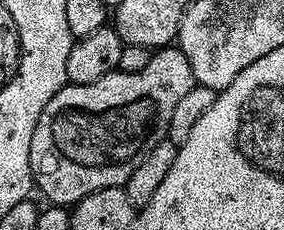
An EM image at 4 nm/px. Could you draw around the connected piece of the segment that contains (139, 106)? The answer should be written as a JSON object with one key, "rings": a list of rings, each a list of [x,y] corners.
{"rings":[[[176,45],[153,50],[150,62],[139,73],[122,73],[117,69],[106,77],[98,77],[98,81],[90,81],[90,85],[68,83],[61,91],[54,93],[54,97],[50,97],[46,109],[42,109],[42,117],[38,117],[38,125],[34,125],[34,137],[30,137],[30,169],[35,190],[37,192],[40,190],[48,198],[49,204],[75,205],[82,197],[86,197],[90,193],[98,193],[98,189],[123,187],[124,182],[130,177],[130,173],[134,173],[134,169],[138,169],[142,157],[146,157],[146,153],[150,153],[150,149],[154,149],[154,145],[158,145],[166,138],[170,125],[170,113],[174,113],[179,99],[186,93],[190,93],[190,89],[195,86],[197,86],[197,82],[190,69],[190,61],[186,61],[186,57]]]}

